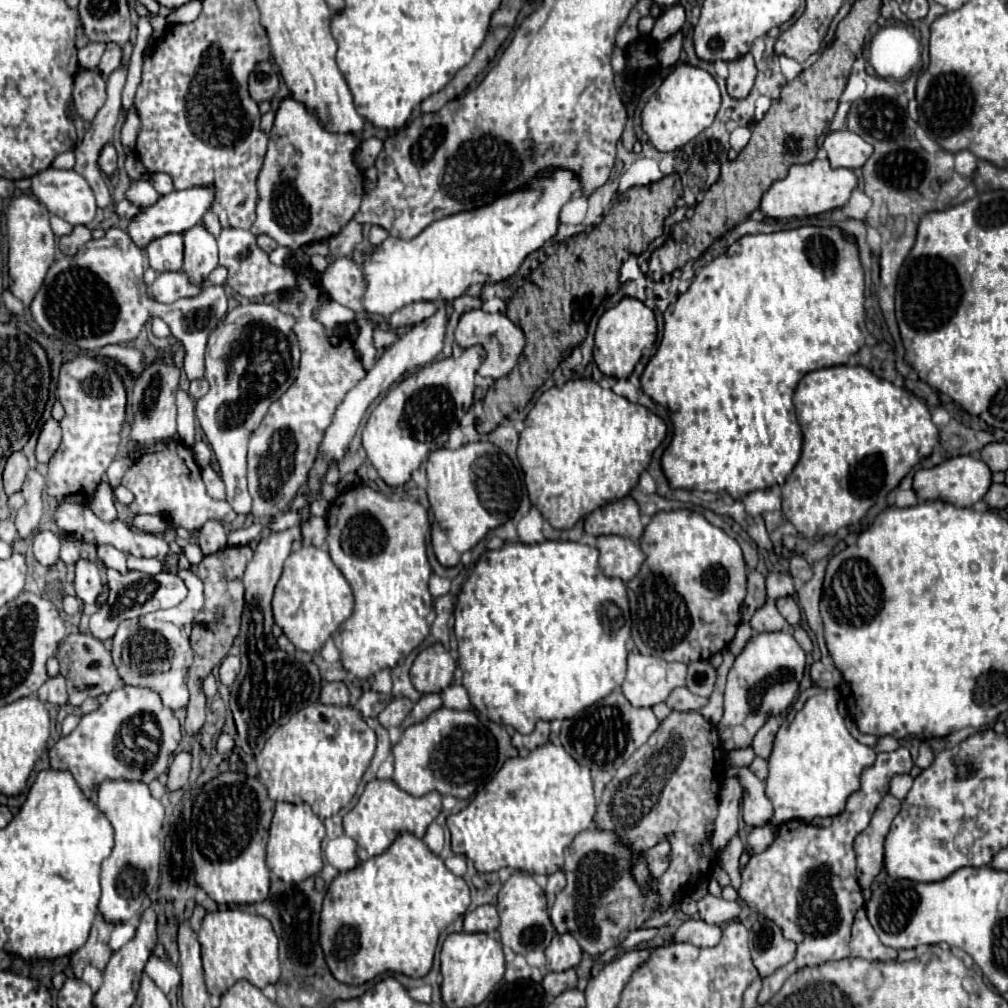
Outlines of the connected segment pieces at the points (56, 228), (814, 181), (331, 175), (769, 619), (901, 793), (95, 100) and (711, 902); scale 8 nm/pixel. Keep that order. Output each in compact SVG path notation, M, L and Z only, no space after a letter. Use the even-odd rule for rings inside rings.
M55 215L51 217L51 229L53 229L55 237L63 237L63 235L71 235L73 233L73 225L67 223L61 217L55 217Z
M813 159L807 165L793 165L785 179L775 181L771 189L761 199L761 211L773 219L791 219L791 217L811 217L835 207L843 207L851 191L857 187L857 177L851 169L837 167L833 169L829 159Z
M291 97L281 101L273 131L271 131L271 141L269 149L265 155L263 169L259 171L257 177L257 191L259 191L259 201L257 201L257 219L251 225L253 235L269 235L277 241L277 245L289 247L293 251L315 243L315 241L325 241L337 235L357 213L363 197L363 173L359 167L353 163L353 153L359 145L359 139L353 135L339 135L339 133L329 133L321 127L317 117L307 111L301 103L293 101ZM277 145L283 145L283 153L277 151Z
M767 601L761 609L755 611L751 617L749 625L753 627L755 633L765 633L765 631L781 631L785 627L785 619L775 607L775 601Z
M904 774L903 777L895 777L891 781L891 794L902 801L906 797L912 784L913 778L909 774Z
M83 69L75 77L75 89L73 89L73 109L77 109L77 117L91 123L103 103L105 103L103 77L97 71Z
M707 893L703 899L699 899L697 905L699 905L701 919L707 923L715 923L715 925L729 923L729 921L737 919L741 913L739 901L727 901L723 897L715 897L711 893Z

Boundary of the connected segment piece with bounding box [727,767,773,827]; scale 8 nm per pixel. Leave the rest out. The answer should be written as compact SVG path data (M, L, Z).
M727 767L727 775L737 775L743 785L743 803L741 813L747 825L761 827L769 823L773 815L773 805L765 793L765 783L759 781L749 769L731 769Z

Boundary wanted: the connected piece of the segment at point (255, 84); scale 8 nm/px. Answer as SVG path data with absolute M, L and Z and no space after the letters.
M261 61L249 75L249 93L257 103L271 99L279 89L279 75L273 69L273 63Z

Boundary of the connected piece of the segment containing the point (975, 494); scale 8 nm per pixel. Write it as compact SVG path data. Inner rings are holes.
M959 455L943 461L937 467L919 469L913 479L913 489L921 499L925 501L941 499L957 507L971 507L973 503L981 501L983 495L989 491L989 487L991 487L991 469L985 465L985 461L971 455Z

